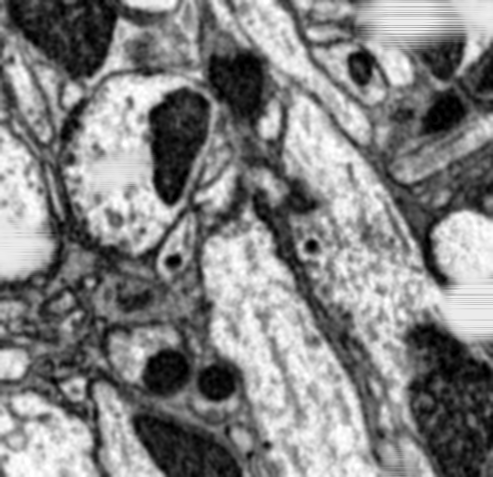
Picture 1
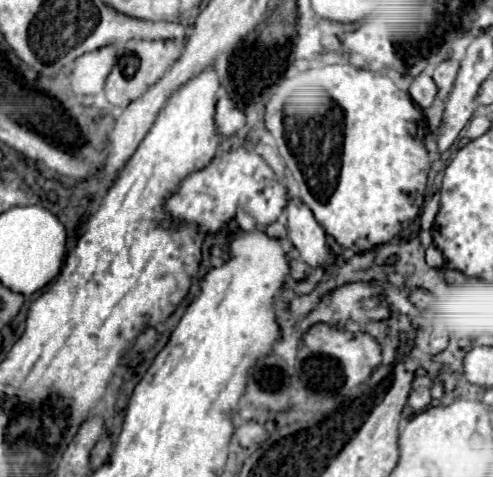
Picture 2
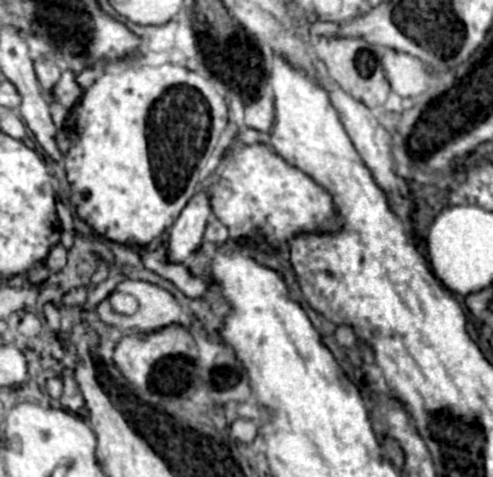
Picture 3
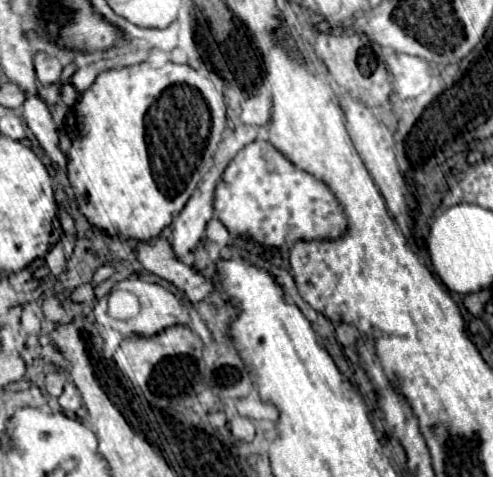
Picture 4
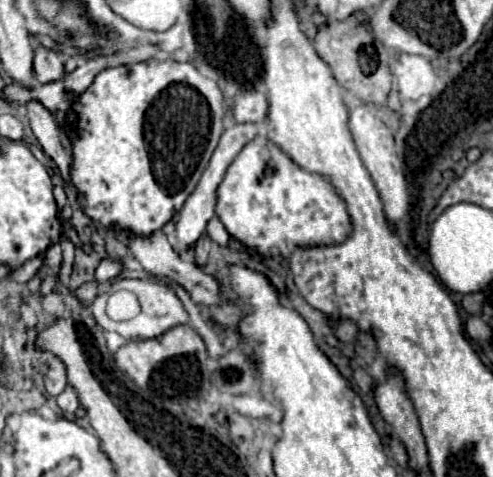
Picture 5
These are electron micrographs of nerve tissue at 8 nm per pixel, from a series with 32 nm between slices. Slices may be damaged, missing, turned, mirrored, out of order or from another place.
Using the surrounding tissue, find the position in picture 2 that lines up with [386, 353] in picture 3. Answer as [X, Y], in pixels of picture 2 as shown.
[106, 353]

